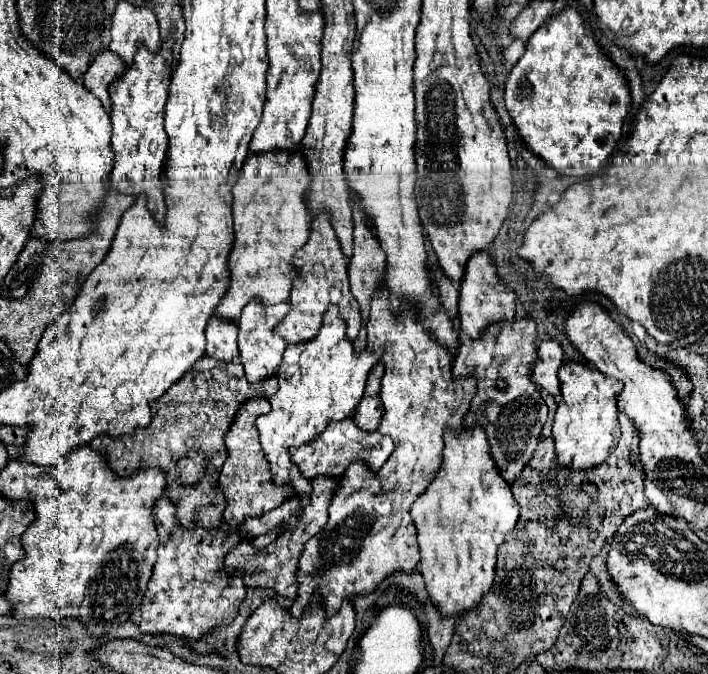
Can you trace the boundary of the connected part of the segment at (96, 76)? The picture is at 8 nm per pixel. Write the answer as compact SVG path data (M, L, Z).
M104 50L94 58L92 66L84 74L84 86L102 102L106 112L112 110L108 88L110 88L112 80L116 80L116 76L120 76L120 72L124 72L124 68L126 66L122 64L120 56L112 54L110 50Z

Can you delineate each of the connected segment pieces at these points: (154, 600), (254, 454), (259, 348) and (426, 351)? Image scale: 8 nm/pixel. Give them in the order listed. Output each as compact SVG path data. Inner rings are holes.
M166 496L154 504L154 524L160 546L158 560L152 568L152 578L140 608L140 632L200 640L214 628L234 622L246 596L246 586L240 578L224 572L224 555L230 546L240 544L240 534L182 528L176 520L176 506Z
M250 398L244 402L236 418L226 432L226 448L228 448L228 458L220 470L220 490L226 498L226 510L224 510L224 522L230 526L242 526L246 518L258 518L274 508L278 508L288 496L290 496L290 486L274 486L270 478L270 464L264 458L264 452L260 448L258 440L258 430L256 430L256 418L264 412L270 410L268 398Z
M252 300L252 304L248 304L242 310L242 316L240 316L240 322L238 322L238 350L240 350L240 360L244 364L246 380L250 384L256 384L256 382L262 382L262 380L270 378L276 372L278 364L282 362L286 342L280 340L280 336L274 334L272 330L274 330L276 324L280 324L280 320L288 314L288 310L290 310L288 302L280 302L276 306L264 308L256 300Z
M382 288L374 294L372 312L368 322L368 344L370 350L382 348L382 362L384 362L384 378L380 386L380 402L382 402L382 420L380 420L380 434L388 434L394 440L394 452L384 462L384 466L372 474L368 466L362 462L354 462L346 468L340 484L332 494L332 502L328 506L328 524L312 536L304 544L304 552L298 560L298 598L290 606L290 614L300 618L310 604L312 596L322 598L322 606L328 616L338 612L344 598L352 600L354 596L372 594L378 584L392 576L394 572L414 572L416 570L416 528L410 516L410 508L416 498L428 488L432 478L436 476L442 464L442 450L444 450L444 430L452 428L456 432L462 430L464 416L470 408L470 400L476 394L476 380L474 376L468 378L452 378L452 354L450 350L442 348L438 342L430 338L430 334L422 328L416 320L410 306L404 306L400 316L390 312L388 290Z

